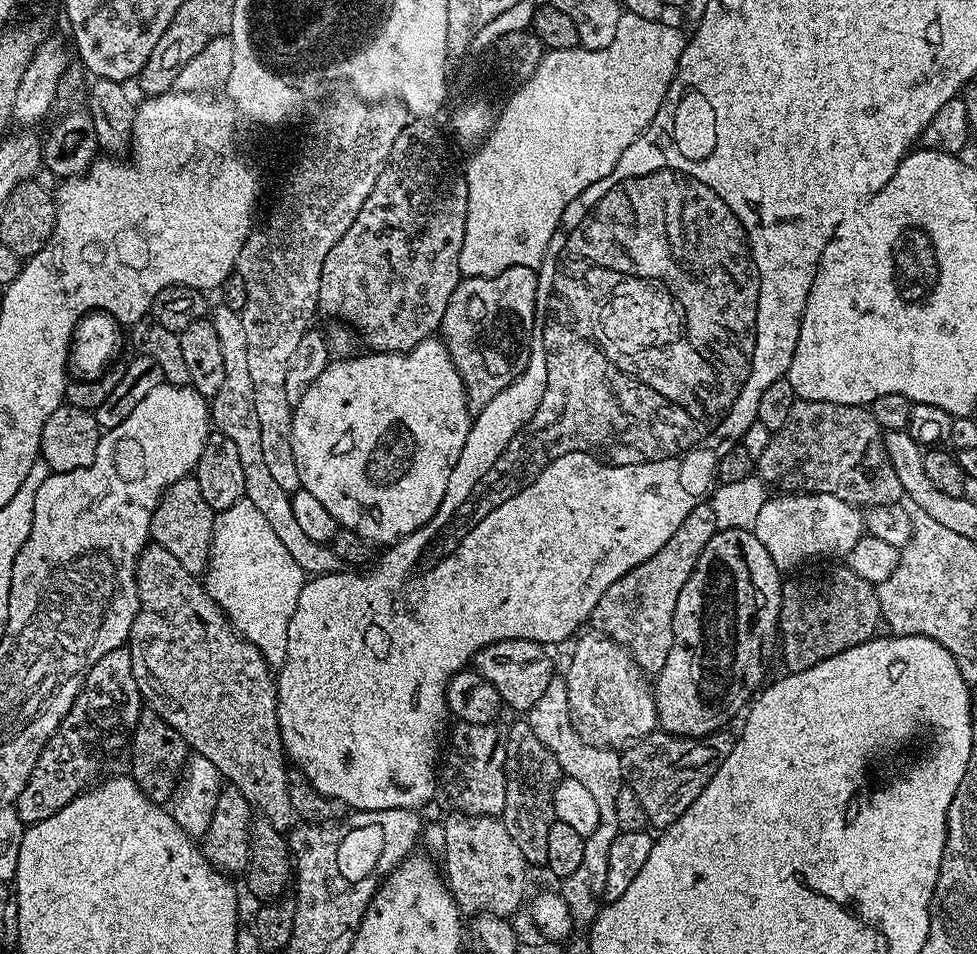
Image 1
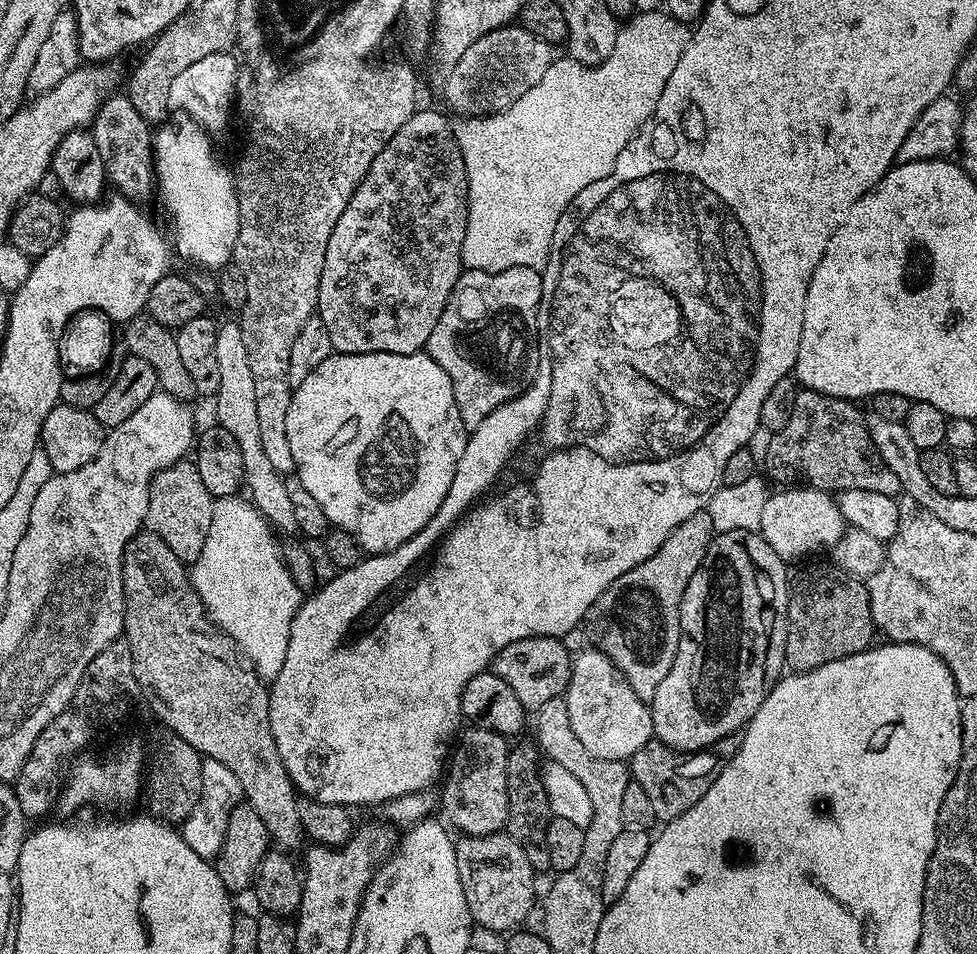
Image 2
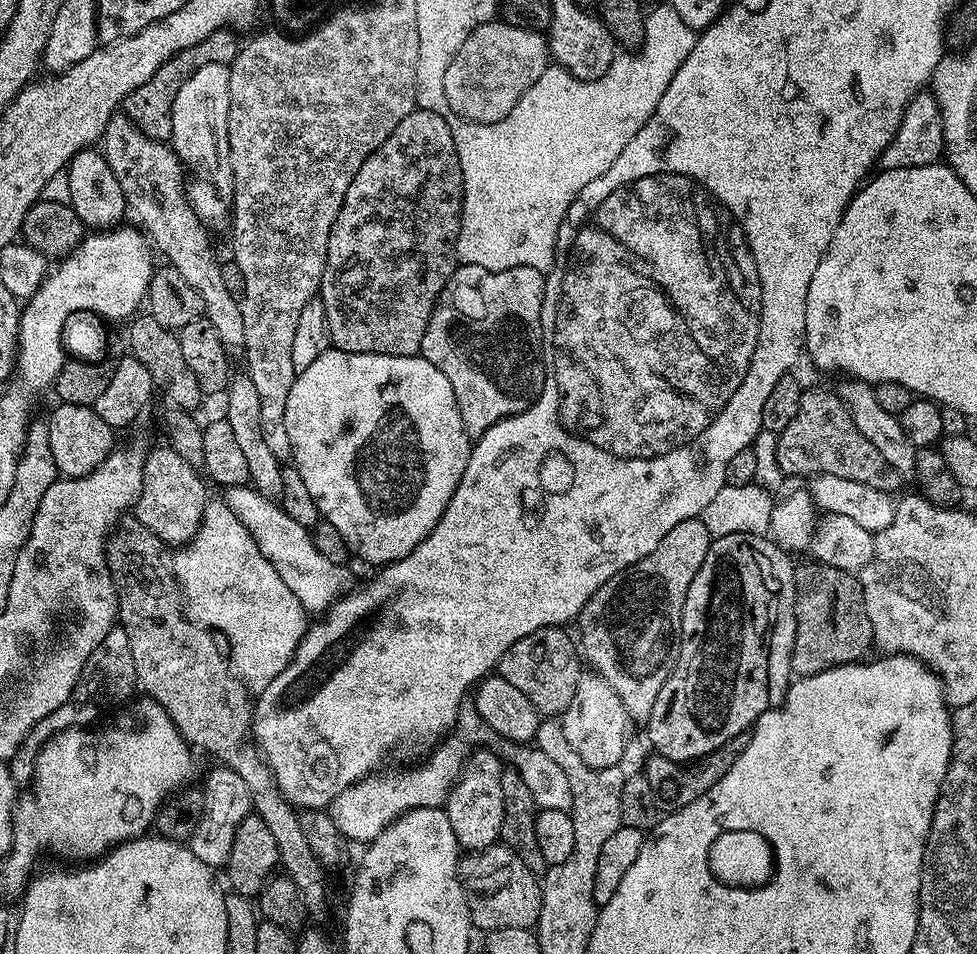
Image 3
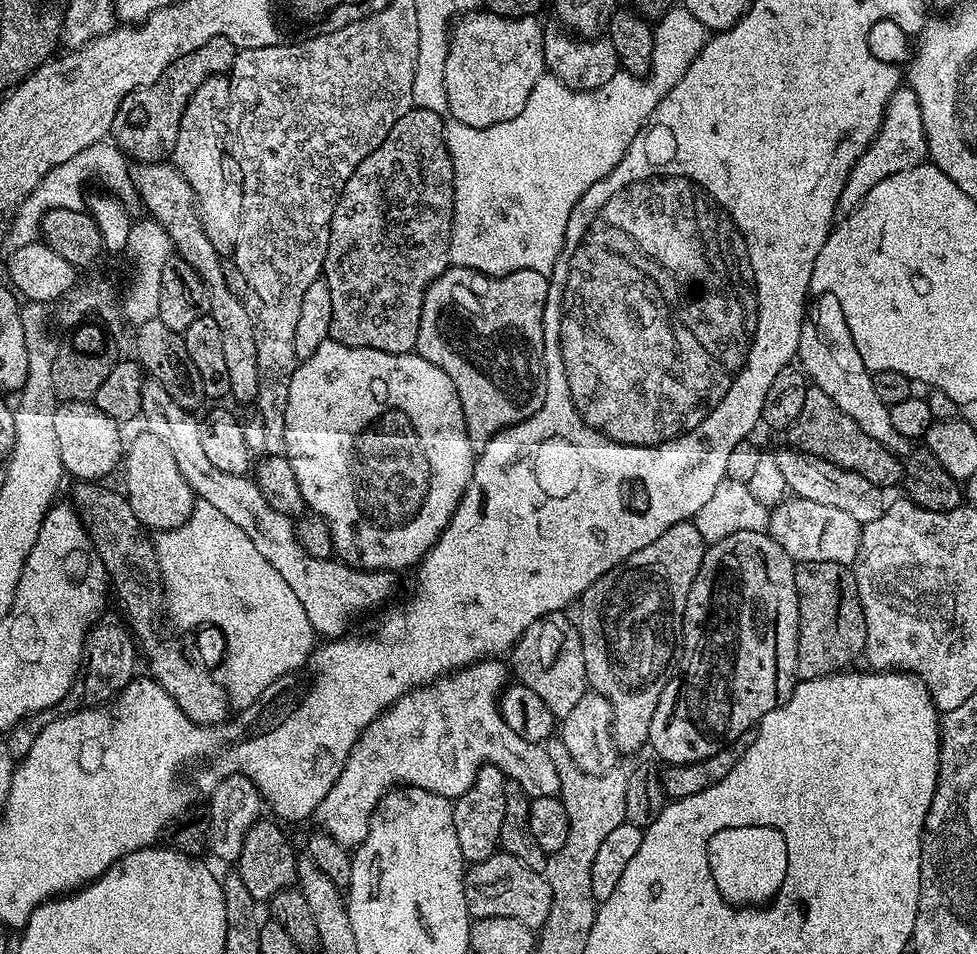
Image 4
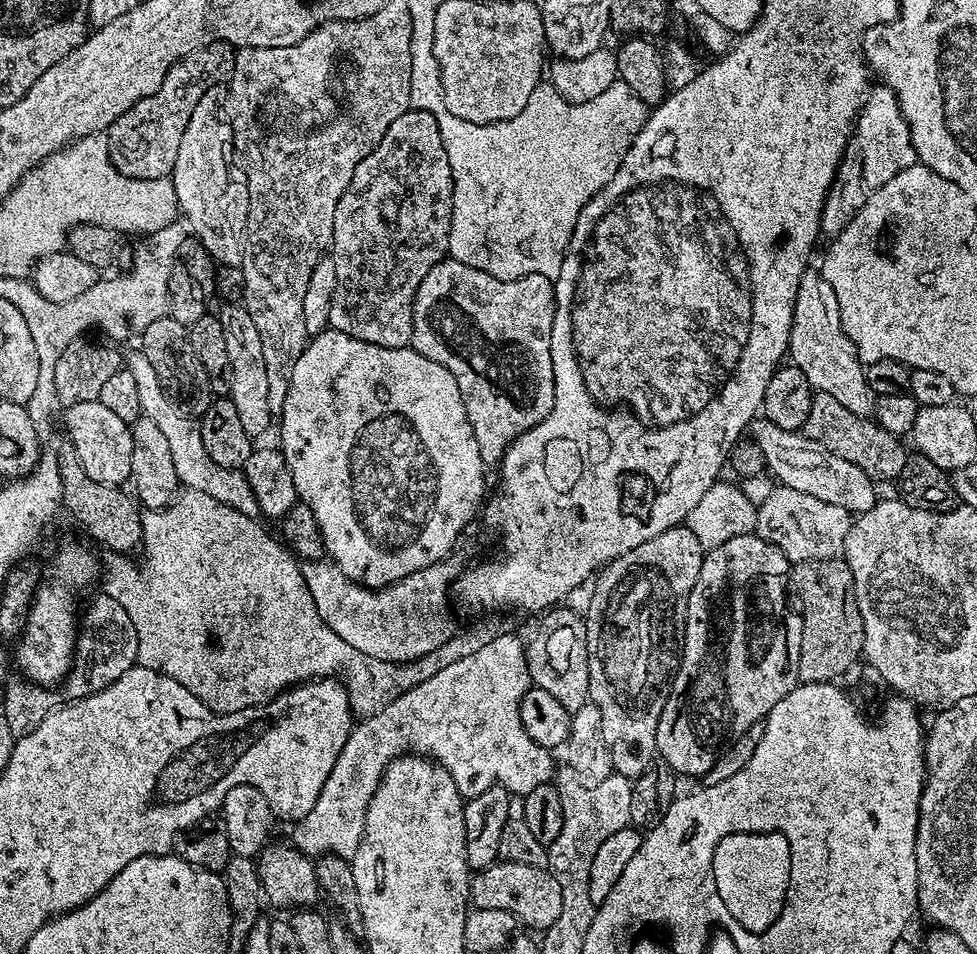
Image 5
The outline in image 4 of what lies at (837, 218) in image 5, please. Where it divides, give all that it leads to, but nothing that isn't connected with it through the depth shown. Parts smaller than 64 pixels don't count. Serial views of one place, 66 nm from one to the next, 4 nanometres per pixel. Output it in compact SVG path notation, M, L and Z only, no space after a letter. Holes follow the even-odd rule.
M901 86L888 100L884 111L884 121L880 124L878 134L872 139L867 150L858 158L858 162L854 162L854 166L846 178L846 186L840 195L839 211L844 214L852 212L860 205L860 201L864 199L866 193L874 186L878 186L878 182L882 182L882 178L890 178L890 174L910 170L927 160L928 139L922 122L922 110L918 106L918 98L911 88Z

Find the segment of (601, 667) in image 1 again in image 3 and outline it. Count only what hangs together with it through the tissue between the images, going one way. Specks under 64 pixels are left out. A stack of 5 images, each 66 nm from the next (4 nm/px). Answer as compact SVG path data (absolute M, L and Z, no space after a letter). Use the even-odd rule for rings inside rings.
M591 670L581 675L578 690L570 706L562 714L560 725L566 734L566 742L574 746L574 750L588 766L614 768L621 763L624 747L628 744L630 721L626 706L622 706L622 698L618 698L614 686L610 686L606 678Z

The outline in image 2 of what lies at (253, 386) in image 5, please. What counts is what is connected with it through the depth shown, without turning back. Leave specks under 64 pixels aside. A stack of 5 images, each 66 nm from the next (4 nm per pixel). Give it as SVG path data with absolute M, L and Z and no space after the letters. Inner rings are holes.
M113 94L104 101L104 105L91 122L90 133L98 146L111 187L116 187L113 189L117 193L127 196L133 202L144 202L140 200L146 199L154 192L154 132L148 121L142 118L142 114L134 110L134 102L130 102L127 94Z

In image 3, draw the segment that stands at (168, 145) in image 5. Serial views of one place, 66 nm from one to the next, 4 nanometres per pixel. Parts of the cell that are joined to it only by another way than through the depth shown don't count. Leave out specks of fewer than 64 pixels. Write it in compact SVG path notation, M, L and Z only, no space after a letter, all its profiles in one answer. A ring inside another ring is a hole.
M221 30L210 34L202 42L182 50L176 56L171 56L158 71L138 90L130 93L122 105L123 111L150 138L161 142L168 142L172 139L172 103L178 94L178 90L184 82L189 80L196 70L207 64L227 64L231 65L236 57L238 43L236 44L237 33L232 30Z

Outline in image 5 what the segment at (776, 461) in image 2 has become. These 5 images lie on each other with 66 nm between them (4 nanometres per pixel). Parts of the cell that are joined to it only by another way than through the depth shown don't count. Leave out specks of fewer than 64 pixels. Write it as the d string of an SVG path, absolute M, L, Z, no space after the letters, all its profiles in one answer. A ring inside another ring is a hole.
M816 392L813 395L810 415L806 418L802 431L805 436L826 446L826 450L846 458L846 462L854 462L858 470L866 470L873 482L899 481L902 466L906 466L906 458L910 455L909 449L904 449L905 441L901 437L890 434L875 419L846 410L846 406L842 406L837 399L830 398L830 394Z

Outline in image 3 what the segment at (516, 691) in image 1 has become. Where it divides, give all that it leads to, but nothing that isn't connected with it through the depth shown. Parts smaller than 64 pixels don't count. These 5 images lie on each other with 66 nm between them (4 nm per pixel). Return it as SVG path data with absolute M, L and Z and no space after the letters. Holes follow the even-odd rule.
M563 627L539 628L526 638L514 642L506 654L502 654L498 675L506 678L510 686L522 690L544 718L556 718L567 710L582 675L582 656L578 644L564 633Z

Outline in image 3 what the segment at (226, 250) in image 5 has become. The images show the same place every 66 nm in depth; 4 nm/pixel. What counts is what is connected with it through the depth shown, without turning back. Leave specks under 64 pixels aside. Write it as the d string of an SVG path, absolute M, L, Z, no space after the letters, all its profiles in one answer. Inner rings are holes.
M207 64L182 84L172 103L172 139L170 147L185 165L193 164L204 172L212 172L220 164L222 145L228 138L230 114L230 67Z

